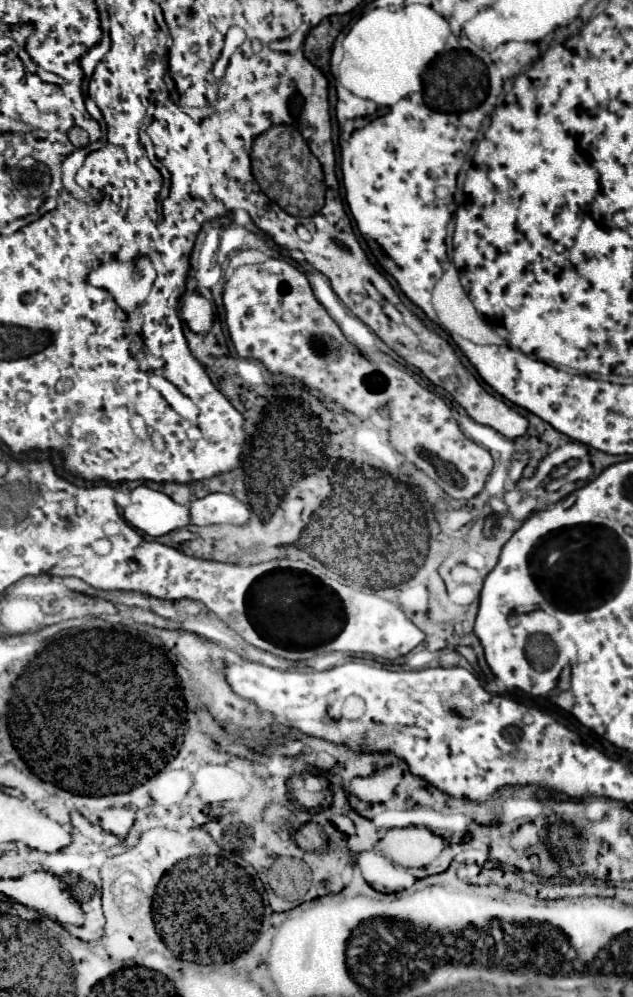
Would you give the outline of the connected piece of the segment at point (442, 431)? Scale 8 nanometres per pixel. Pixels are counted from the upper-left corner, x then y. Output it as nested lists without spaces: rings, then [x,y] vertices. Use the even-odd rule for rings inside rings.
[[[269,258],[263,264],[239,266],[231,280],[225,284],[223,306],[231,342],[241,358],[259,360],[271,374],[285,374],[295,380],[301,380],[305,386],[321,390],[327,398],[337,402],[347,412],[353,412],[361,420],[365,420],[371,410],[389,408],[389,420],[393,424],[389,436],[397,452],[401,452],[411,464],[415,464],[429,478],[433,478],[451,498],[467,500],[483,490],[485,478],[493,469],[491,454],[483,446],[471,442],[459,430],[449,406],[439,396],[419,386],[401,368],[389,362],[369,362],[365,356],[361,356],[361,352],[343,338],[335,320],[313,296],[307,276],[295,266],[277,258]]]

